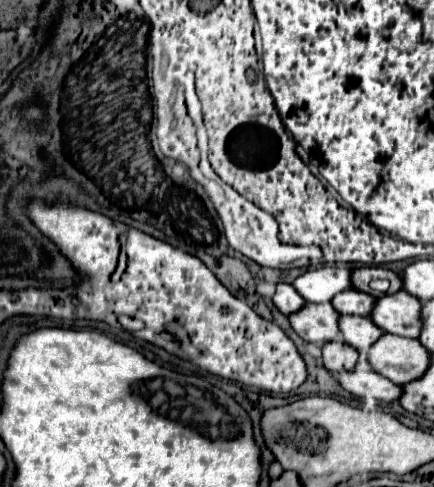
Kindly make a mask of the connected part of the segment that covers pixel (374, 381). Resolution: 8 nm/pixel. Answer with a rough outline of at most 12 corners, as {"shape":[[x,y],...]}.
{"shape":[[356,366],[336,372],[346,392],[364,402],[394,402],[398,384]]}

